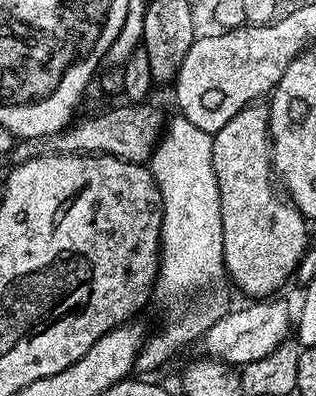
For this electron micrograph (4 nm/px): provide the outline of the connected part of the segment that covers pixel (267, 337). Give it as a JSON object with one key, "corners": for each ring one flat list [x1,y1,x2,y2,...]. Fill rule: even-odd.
{"corners":[[271,297,266,301,248,302,248,307,240,311,228,310,203,334,201,346,206,354,220,363,234,365,236,368,245,366,249,361,261,361,273,349,285,342,293,331,293,311,283,303,278,303,278,298]]}

